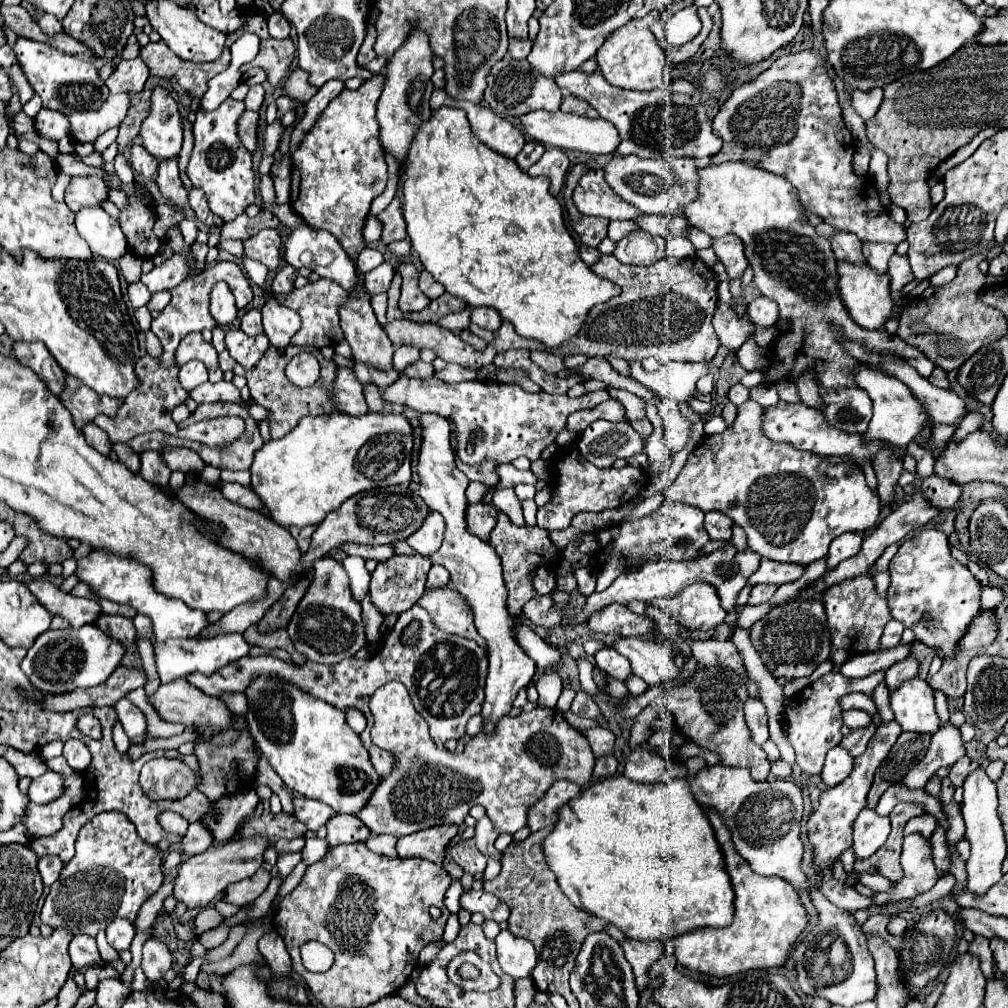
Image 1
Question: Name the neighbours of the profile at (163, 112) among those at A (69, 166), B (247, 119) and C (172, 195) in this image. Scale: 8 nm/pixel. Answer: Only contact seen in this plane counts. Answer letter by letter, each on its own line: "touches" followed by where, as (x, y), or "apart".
A: apart
B: apart
C: touches (167, 158)

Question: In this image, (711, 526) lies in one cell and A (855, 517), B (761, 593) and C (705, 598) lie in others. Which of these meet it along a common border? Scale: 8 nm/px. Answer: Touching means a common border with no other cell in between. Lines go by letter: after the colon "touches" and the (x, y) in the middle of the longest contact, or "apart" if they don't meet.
A: touches (722, 513)
B: apart
C: apart

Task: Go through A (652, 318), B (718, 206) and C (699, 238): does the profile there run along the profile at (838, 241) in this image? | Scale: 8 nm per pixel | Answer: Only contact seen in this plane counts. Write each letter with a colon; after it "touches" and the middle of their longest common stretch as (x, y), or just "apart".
A: apart
B: touches (831, 249)
C: apart

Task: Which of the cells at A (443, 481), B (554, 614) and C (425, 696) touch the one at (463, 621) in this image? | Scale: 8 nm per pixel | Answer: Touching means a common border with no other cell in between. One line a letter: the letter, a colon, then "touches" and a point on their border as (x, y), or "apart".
A: touches (469, 612)
B: apart
C: touches (447, 632)

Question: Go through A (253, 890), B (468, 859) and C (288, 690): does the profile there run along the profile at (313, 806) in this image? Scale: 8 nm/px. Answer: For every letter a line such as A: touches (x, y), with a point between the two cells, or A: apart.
A: apart
B: apart
C: touches (317, 800)

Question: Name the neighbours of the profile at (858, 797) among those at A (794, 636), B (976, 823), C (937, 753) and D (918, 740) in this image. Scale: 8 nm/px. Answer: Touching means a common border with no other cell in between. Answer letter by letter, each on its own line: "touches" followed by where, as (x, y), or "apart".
A: apart
B: apart
C: apart
D: touches (879, 766)

